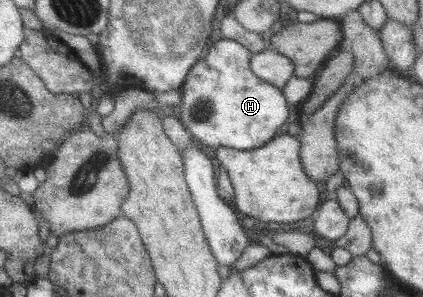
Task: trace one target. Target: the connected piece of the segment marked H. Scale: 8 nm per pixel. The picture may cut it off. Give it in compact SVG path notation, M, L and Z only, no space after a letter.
M222 37L208 45L207 55L191 66L191 71L179 88L182 92L182 101L177 108L180 120L192 135L192 139L205 149L209 150L211 147L255 149L279 135L287 124L291 104L283 95L282 89L259 79L254 74L250 66L252 54L242 43Z

